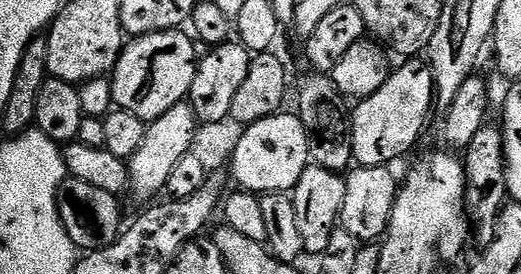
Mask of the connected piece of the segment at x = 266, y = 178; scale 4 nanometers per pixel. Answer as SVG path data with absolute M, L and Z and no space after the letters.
M279 112L245 127L234 145L230 169L239 186L247 193L287 193L293 191L310 164L307 132L297 113Z

